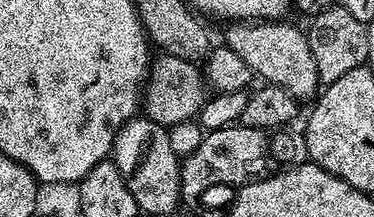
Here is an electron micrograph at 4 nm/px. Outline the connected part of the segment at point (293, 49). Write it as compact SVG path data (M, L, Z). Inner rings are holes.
M233 20L225 30L224 45L231 48L247 64L258 79L270 86L282 86L298 103L316 99L319 87L319 68L311 56L309 35L304 29L292 26L289 20Z

